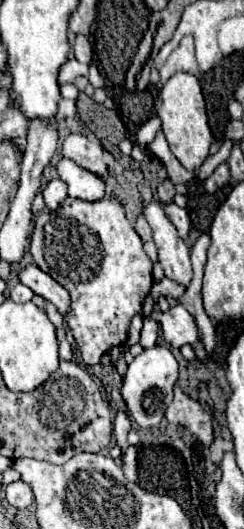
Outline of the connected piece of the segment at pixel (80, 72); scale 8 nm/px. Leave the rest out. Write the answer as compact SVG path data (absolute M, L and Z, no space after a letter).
M70 56L68 62L64 64L64 68L60 68L60 84L74 82L74 78L78 78L78 76L87 76L88 72L88 64L81 64L74 56Z

